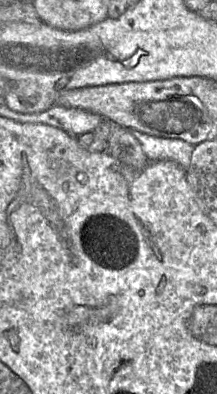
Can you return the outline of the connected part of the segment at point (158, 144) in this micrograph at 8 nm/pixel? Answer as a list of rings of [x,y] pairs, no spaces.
[[[133,128],[127,130],[140,142],[149,161],[173,160],[184,169],[190,166],[194,145],[177,138],[153,136]]]

